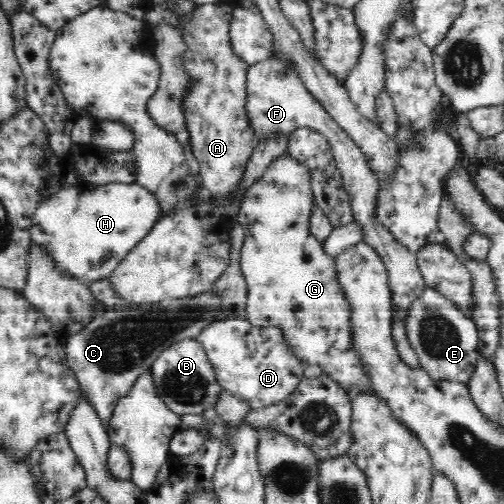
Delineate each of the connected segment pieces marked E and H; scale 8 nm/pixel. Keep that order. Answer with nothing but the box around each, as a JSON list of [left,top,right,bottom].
[[405,287,480,383],[29,182,170,284]]

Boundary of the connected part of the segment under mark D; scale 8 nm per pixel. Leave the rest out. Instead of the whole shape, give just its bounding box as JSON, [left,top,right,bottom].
[196,317,305,410]

